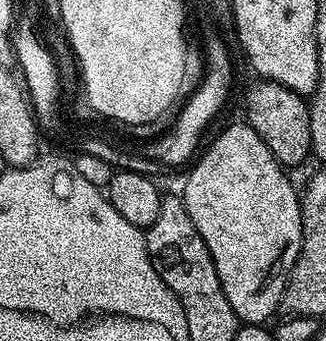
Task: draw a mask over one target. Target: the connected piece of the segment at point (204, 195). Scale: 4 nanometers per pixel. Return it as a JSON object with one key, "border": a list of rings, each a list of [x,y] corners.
{"border":[[[247,122],[230,124],[202,155],[191,164],[192,172],[184,183],[184,208],[190,213],[190,221],[194,221],[198,233],[202,233],[210,257],[214,257],[214,269],[218,269],[218,281],[222,281],[230,309],[234,309],[241,324],[267,324],[267,319],[280,307],[288,275],[300,252],[300,242],[304,240],[300,195],[288,180],[289,172],[276,160],[274,153],[266,149],[266,141],[262,141]]]}

